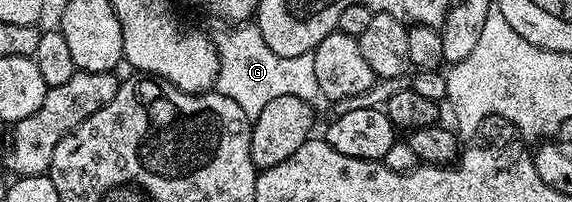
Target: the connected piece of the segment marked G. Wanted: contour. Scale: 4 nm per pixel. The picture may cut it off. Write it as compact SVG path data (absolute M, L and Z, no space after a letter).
M235 24L224 32L220 38L214 39L215 48L219 52L219 76L214 89L224 94L249 119L256 118L269 104L269 100L277 100L277 96L297 96L308 100L320 97L317 88L317 76L313 69L313 53L301 56L277 56L269 44L265 44L265 36L261 36L258 25Z

